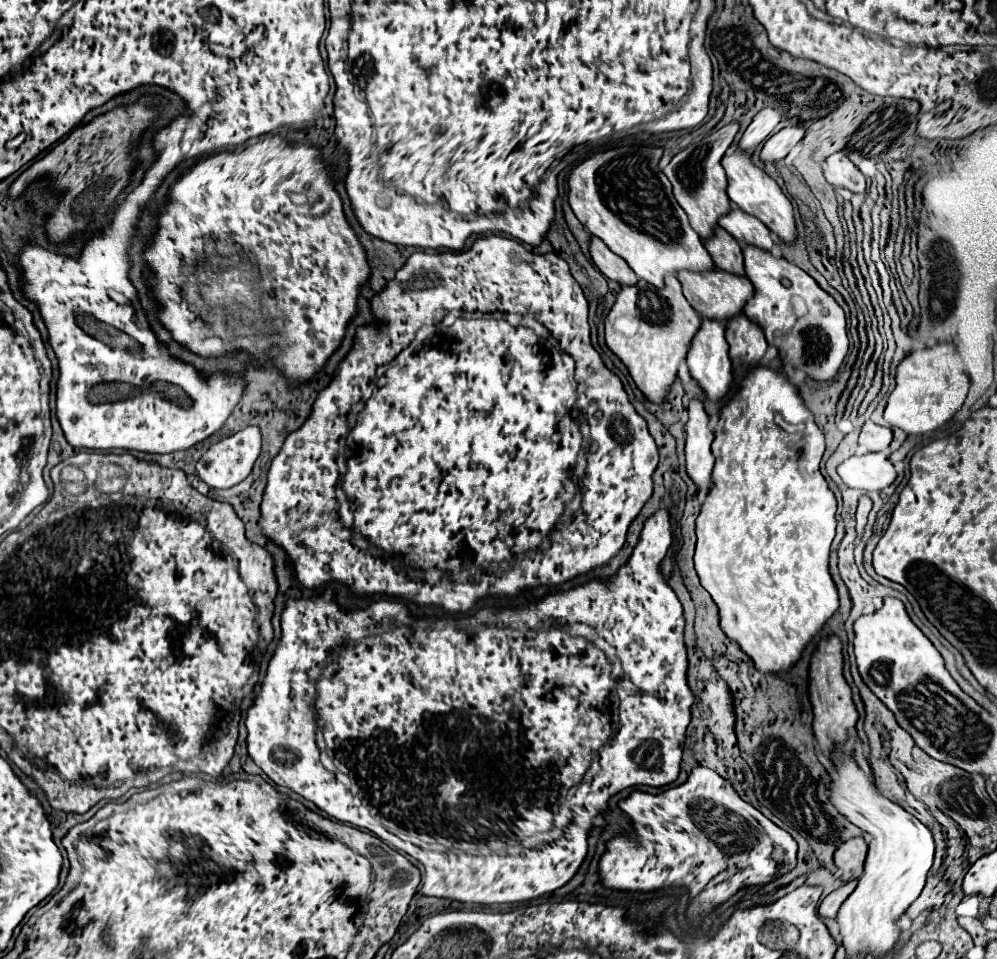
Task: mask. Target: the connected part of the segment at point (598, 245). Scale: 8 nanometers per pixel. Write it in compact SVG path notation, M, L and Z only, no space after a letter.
M592 238L590 254L592 254L594 264L606 278L616 280L622 286L632 286L638 282L638 276L632 272L632 268L628 268L626 260L616 256L614 252L608 252L608 246L604 242L600 242L598 238Z

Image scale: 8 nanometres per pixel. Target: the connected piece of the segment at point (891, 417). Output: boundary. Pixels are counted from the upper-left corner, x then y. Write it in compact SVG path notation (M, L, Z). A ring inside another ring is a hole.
M936 344L932 348L908 354L896 370L896 388L888 398L884 420L904 430L908 436L920 436L944 426L964 404L970 380L964 372L960 354L952 344Z

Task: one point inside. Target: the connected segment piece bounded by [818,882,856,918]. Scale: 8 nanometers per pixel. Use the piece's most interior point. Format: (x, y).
(831, 904)

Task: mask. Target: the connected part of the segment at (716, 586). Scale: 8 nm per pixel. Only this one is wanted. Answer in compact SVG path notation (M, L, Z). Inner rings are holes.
M756 366L744 378L740 392L722 408L712 452L716 456L714 486L696 520L696 574L720 610L720 628L752 658L754 666L764 674L792 670L800 662L804 648L838 610L838 592L828 570L838 504L820 474L824 434L814 424L798 390L782 374ZM776 412L802 420L804 432L790 434L776 426Z

